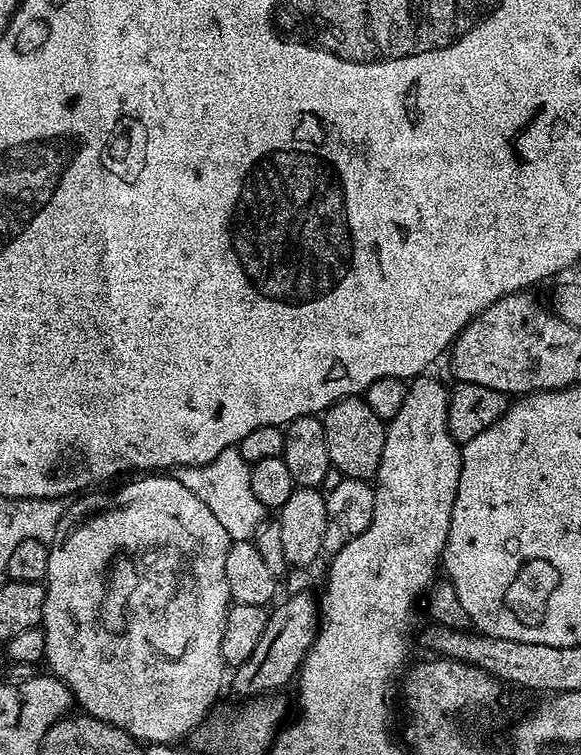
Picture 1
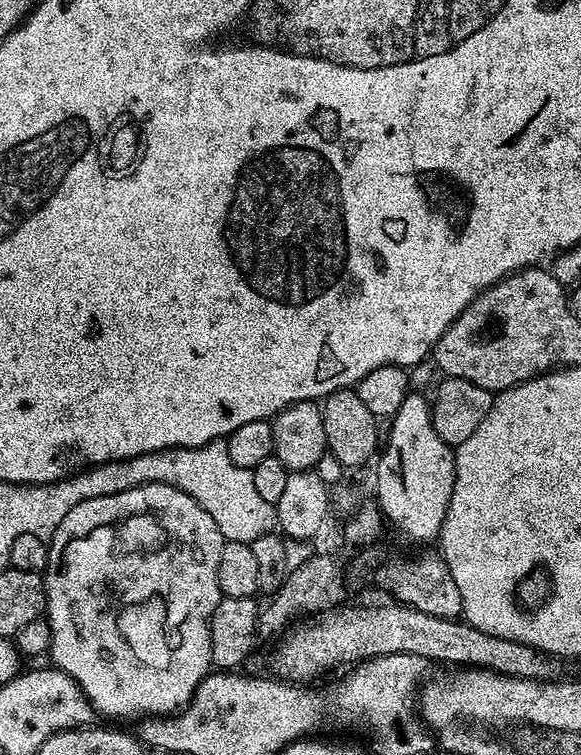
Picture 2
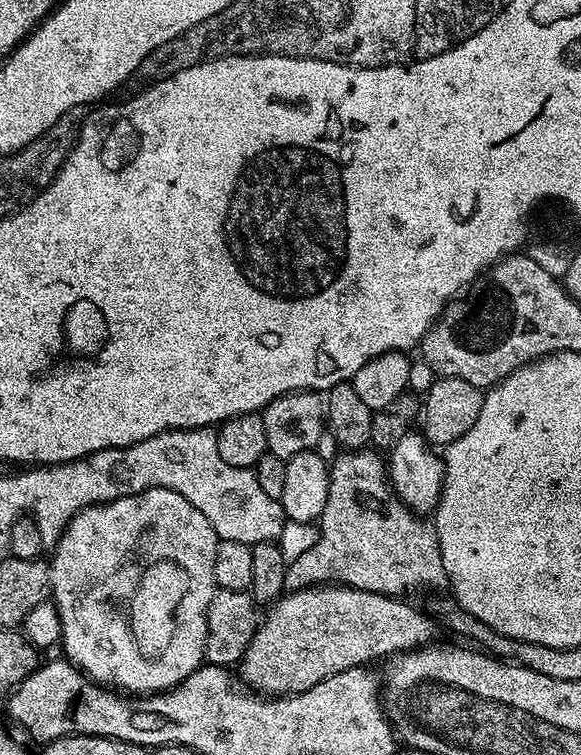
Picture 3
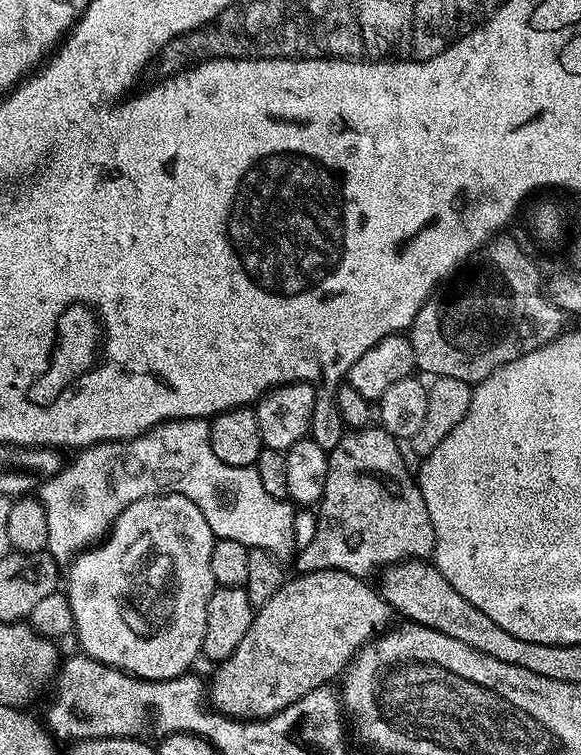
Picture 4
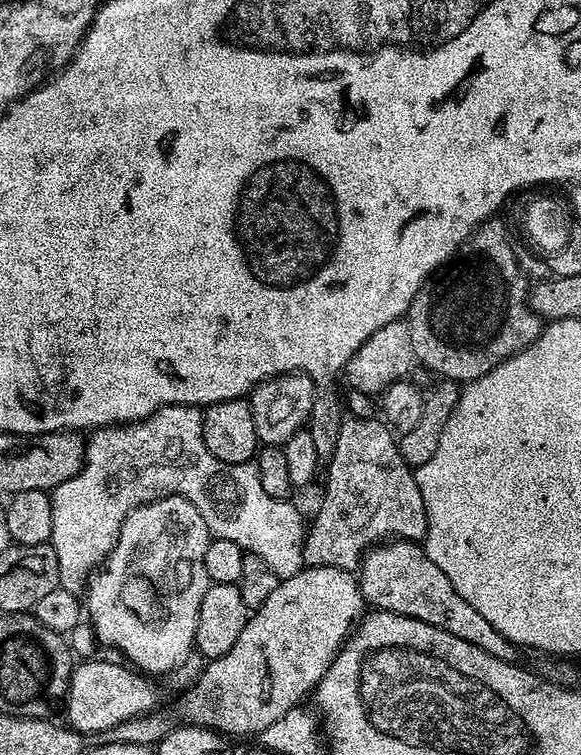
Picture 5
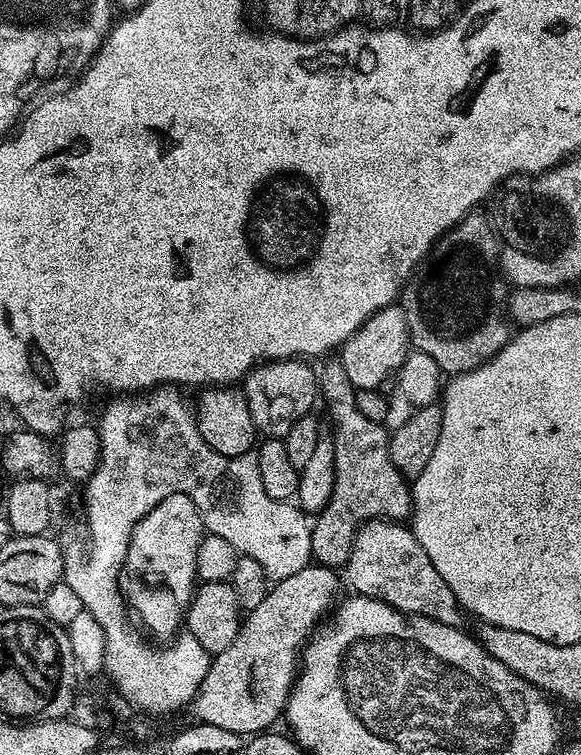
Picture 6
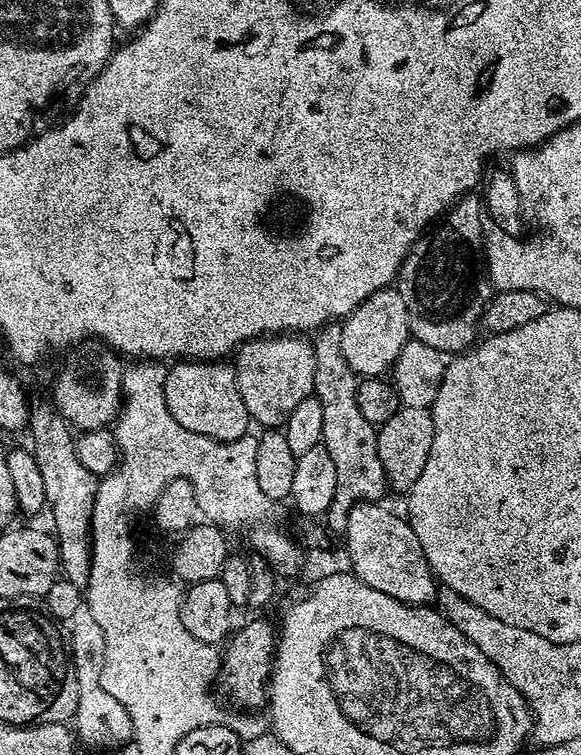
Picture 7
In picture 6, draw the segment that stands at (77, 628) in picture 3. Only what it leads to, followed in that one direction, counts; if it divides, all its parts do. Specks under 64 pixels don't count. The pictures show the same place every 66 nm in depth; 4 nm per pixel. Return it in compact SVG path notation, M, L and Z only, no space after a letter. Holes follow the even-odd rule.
M185 492L162 498L162 502L143 516L132 531L119 578L120 591L127 607L136 611L145 628L160 639L157 641L171 641L181 631L188 603L198 587L196 555L205 535L205 517L200 515Z

